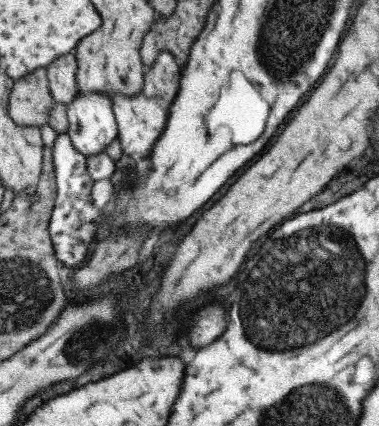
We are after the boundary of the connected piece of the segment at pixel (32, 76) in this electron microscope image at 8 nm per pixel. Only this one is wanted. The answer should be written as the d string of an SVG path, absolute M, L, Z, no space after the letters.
M46 67L37 68L37 72L28 72L12 82L6 111L15 124L39 127L47 124L47 113L53 102L48 91Z

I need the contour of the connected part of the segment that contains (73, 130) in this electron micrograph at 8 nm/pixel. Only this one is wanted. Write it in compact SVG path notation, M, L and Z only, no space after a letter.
M103 93L76 94L66 103L67 136L71 144L85 155L103 153L103 149L118 134L116 122L112 113L112 99Z

